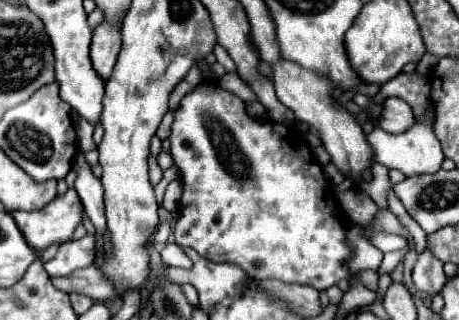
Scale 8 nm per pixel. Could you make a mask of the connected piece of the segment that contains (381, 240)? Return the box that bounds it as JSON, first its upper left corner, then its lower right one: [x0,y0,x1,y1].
[369,232,407,252]

